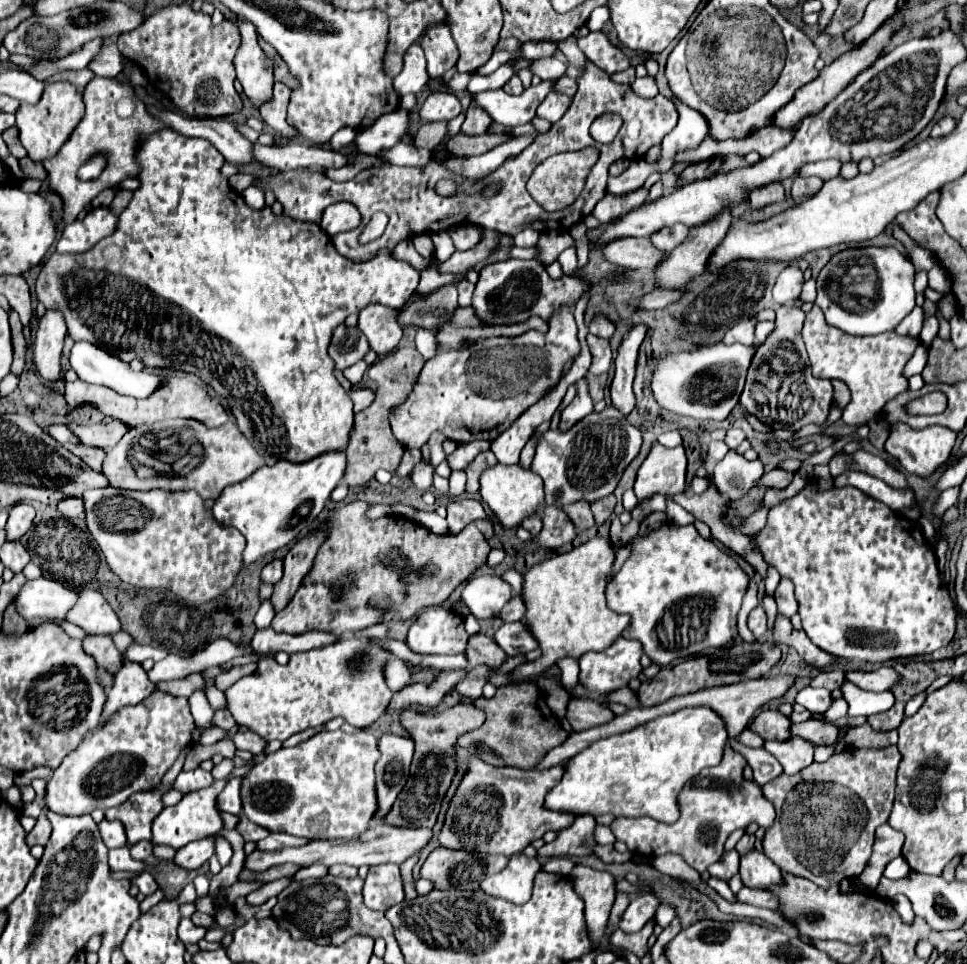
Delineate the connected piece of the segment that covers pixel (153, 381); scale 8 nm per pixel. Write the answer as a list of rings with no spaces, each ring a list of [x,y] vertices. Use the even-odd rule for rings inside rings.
[[[75,342],[75,346],[71,348],[71,354],[69,354],[69,366],[77,372],[77,376],[83,382],[107,386],[119,394],[133,396],[133,398],[147,398],[147,394],[151,394],[151,390],[155,390],[155,386],[159,386],[157,372],[153,372],[153,370],[135,372],[135,370],[131,370],[131,366],[127,362],[123,362],[121,358],[115,358],[115,354],[109,354],[101,348],[97,348],[91,342]]]

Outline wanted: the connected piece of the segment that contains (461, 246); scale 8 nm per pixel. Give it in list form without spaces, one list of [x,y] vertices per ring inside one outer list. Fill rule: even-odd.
[[[459,224],[459,226],[451,226],[451,230],[447,230],[447,234],[451,236],[453,244],[455,244],[455,250],[469,250],[473,248],[479,238],[481,238],[481,232],[471,226],[471,224]]]

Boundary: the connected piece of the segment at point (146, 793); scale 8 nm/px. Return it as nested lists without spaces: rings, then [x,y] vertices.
[[[185,750],[179,754],[175,764],[165,772],[161,782],[151,788],[143,790],[139,794],[133,794],[127,802],[123,802],[117,808],[109,808],[105,812],[105,818],[109,820],[119,820],[125,826],[125,836],[127,836],[127,846],[137,844],[139,840],[151,840],[151,824],[157,818],[157,814],[163,810],[163,794],[167,794],[173,788],[173,782],[177,774],[181,772],[185,762]]]

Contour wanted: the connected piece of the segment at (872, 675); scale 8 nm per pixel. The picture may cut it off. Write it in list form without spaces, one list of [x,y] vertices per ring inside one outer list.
[[[881,666],[875,672],[861,672],[861,670],[845,672],[845,678],[853,682],[855,686],[869,690],[869,692],[883,692],[895,686],[895,682],[899,682],[899,674],[895,674],[895,670],[887,666]]]

